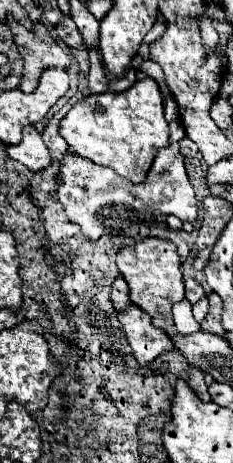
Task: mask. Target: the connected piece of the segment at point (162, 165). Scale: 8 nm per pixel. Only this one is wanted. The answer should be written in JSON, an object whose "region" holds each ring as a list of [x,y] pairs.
{"region":[[[177,142],[157,152],[155,162],[143,184],[131,184],[109,168],[97,166],[81,156],[67,154],[65,162],[61,164],[61,186],[57,190],[57,196],[71,222],[79,224],[83,234],[93,240],[101,238],[103,234],[135,238],[143,222],[151,222],[159,216],[175,214],[179,220],[185,222],[193,222],[199,216],[197,198],[185,174],[183,156]]]}

